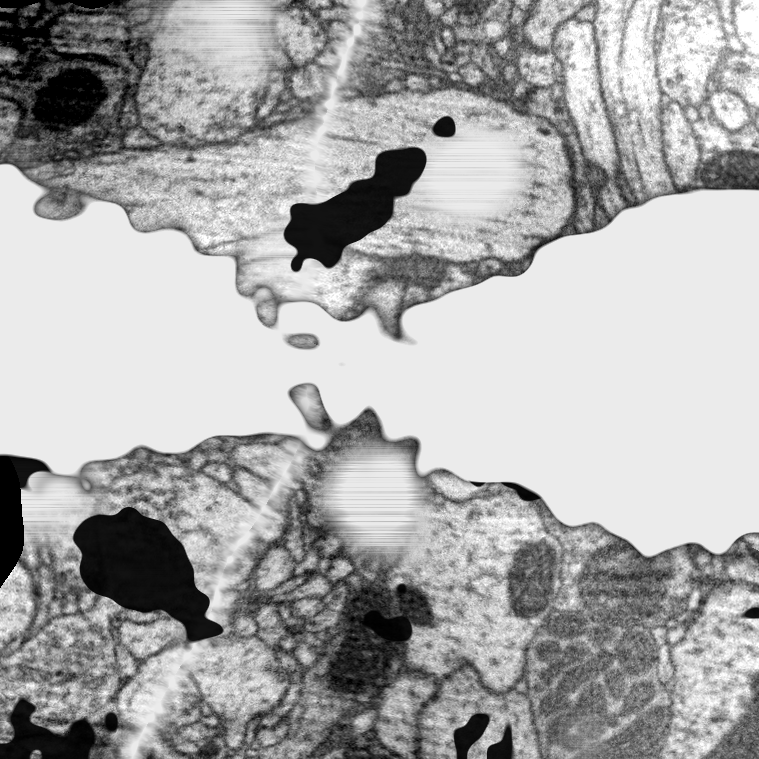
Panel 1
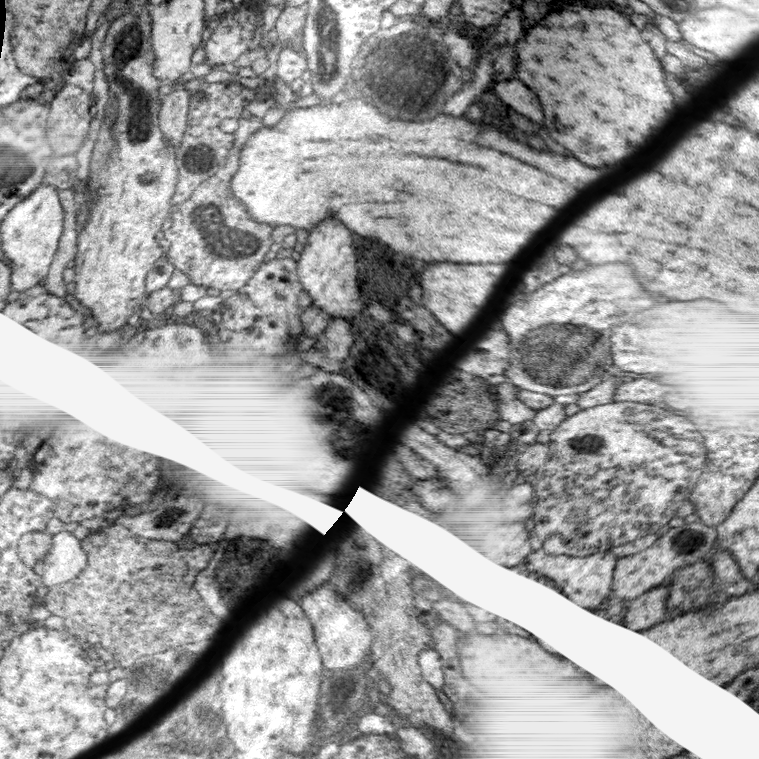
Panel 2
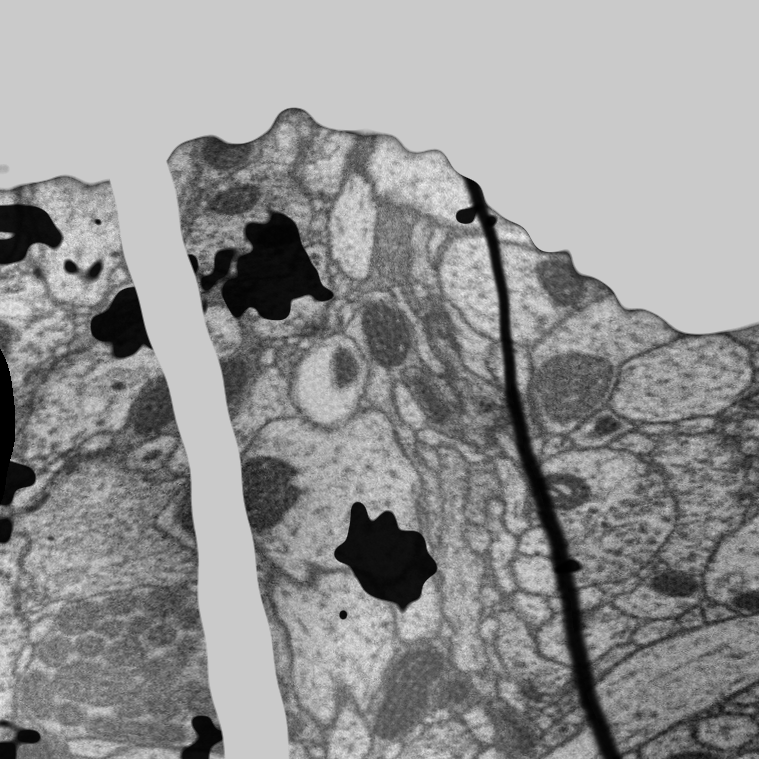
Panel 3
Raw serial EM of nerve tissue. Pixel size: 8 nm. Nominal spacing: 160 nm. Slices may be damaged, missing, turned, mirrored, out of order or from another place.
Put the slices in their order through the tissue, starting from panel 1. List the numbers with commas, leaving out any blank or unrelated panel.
1, 2, 3

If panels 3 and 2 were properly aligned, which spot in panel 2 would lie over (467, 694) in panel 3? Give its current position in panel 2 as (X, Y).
(400, 701)

